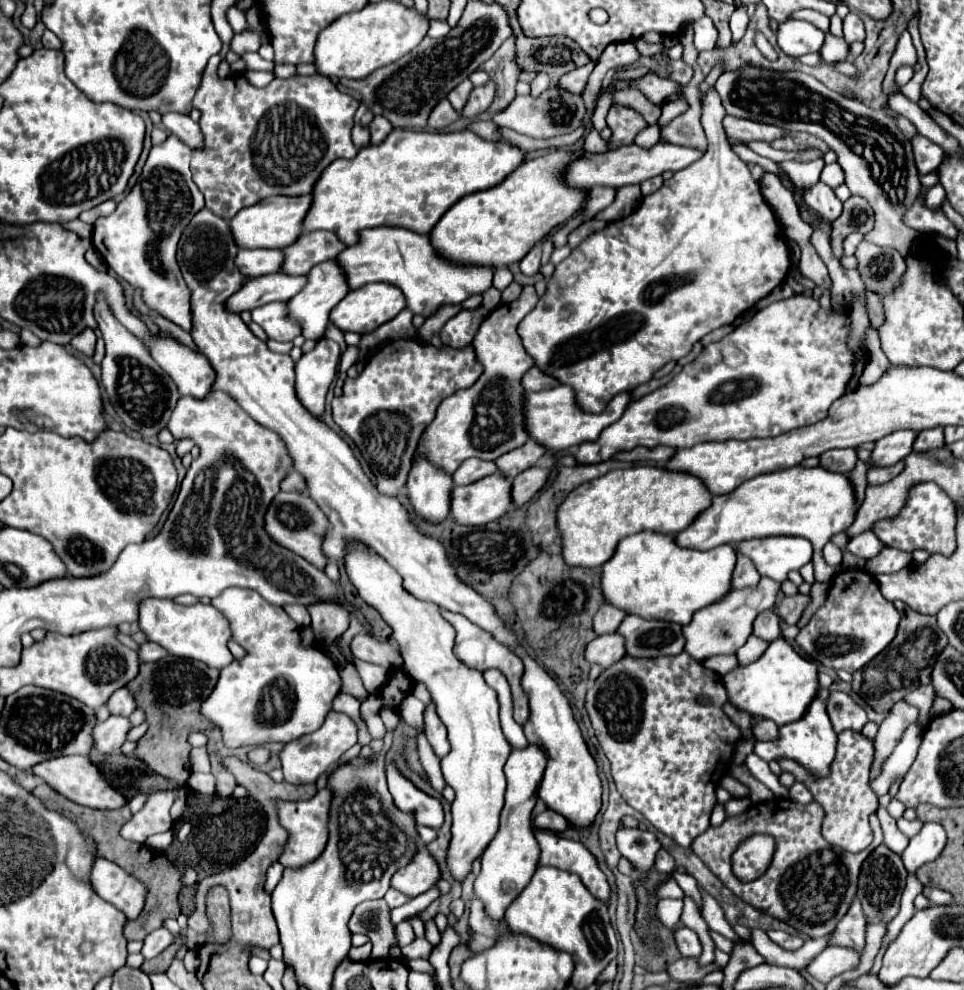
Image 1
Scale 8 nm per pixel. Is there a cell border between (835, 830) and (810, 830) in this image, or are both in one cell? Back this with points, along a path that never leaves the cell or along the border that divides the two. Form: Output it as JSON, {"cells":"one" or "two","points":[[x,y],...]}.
{"cells":"two","points":[[818,803],[824,809],[825,814],[821,825],[822,836],[832,846],[853,852]]}

